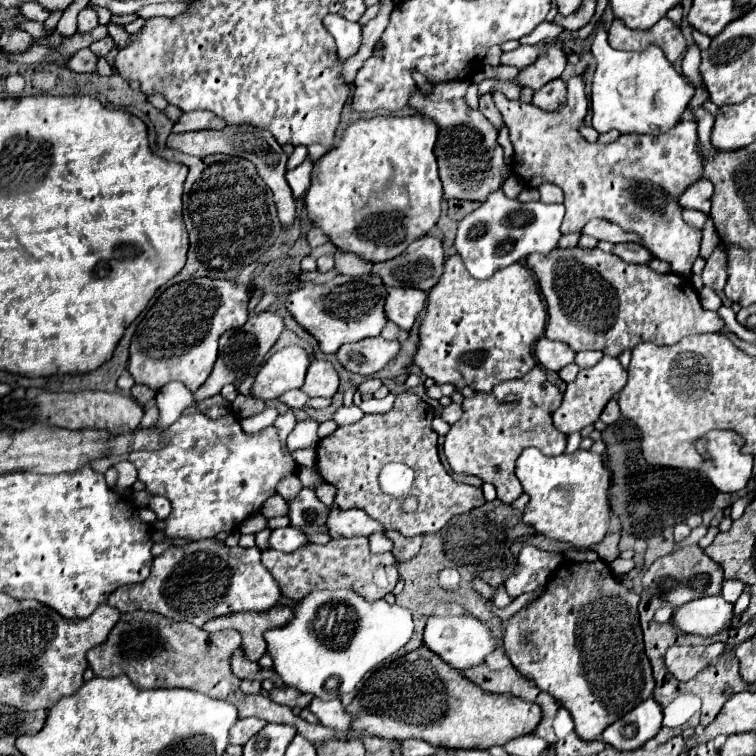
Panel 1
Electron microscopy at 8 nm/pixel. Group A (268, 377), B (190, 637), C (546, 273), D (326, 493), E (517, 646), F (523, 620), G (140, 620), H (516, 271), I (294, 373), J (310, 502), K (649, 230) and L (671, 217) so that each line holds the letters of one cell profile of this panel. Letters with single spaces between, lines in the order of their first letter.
A I
B G
C
D
E F
H
J
K L

